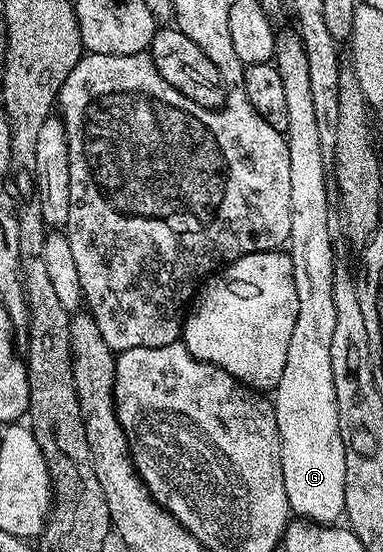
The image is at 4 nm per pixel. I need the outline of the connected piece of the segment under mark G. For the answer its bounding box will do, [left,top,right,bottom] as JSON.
[272,33,346,524]

